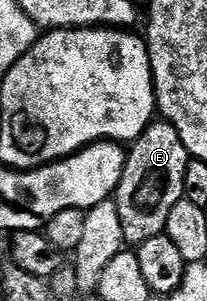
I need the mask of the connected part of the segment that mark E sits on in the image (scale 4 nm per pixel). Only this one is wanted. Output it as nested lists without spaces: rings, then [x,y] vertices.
[[[164,119],[154,120],[145,128],[143,135],[132,142],[115,194],[119,221],[123,223],[125,240],[130,246],[136,247],[147,239],[164,234],[175,203],[185,196],[183,175],[187,175],[190,160],[187,147],[183,147],[183,139],[179,139],[179,131]]]

